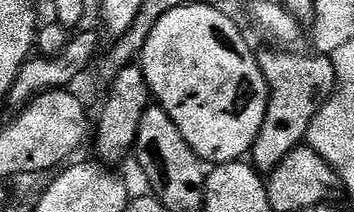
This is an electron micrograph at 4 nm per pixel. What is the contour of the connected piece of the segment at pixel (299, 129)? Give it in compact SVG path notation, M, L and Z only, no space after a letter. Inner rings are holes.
M280 47L268 48L272 49L259 50L258 53L260 70L268 84L266 119L262 119L262 131L258 131L258 139L254 139L254 147L250 154L251 164L264 175L278 167L278 163L282 163L282 159L286 159L290 151L299 149L305 144L314 115L318 115L320 108L332 98L332 92L336 89L336 68L332 65L331 56L307 57L304 53L292 53L296 51L285 51Z

